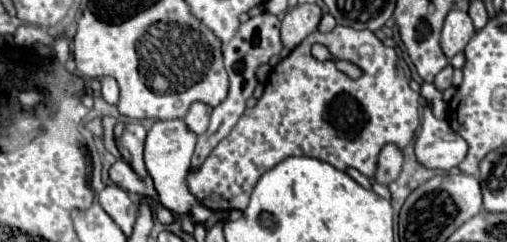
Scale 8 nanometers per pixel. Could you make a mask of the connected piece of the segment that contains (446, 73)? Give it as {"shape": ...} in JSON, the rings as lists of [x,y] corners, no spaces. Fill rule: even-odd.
{"shape":[[[446,65],[446,67],[436,75],[434,85],[436,85],[440,91],[448,89],[448,87],[452,85],[452,73],[454,73],[454,67],[452,67],[452,65]]]}

